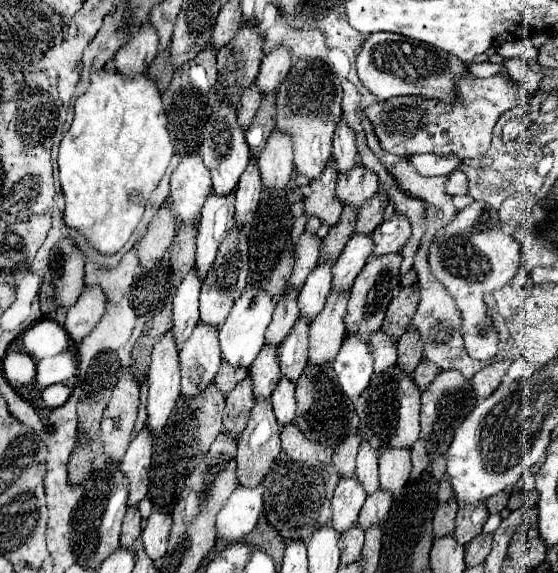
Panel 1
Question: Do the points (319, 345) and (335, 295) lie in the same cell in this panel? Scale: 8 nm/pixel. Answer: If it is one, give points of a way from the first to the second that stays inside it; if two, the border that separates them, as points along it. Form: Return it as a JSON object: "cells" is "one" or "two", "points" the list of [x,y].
{"cells":"one","points":[[326,317]]}

